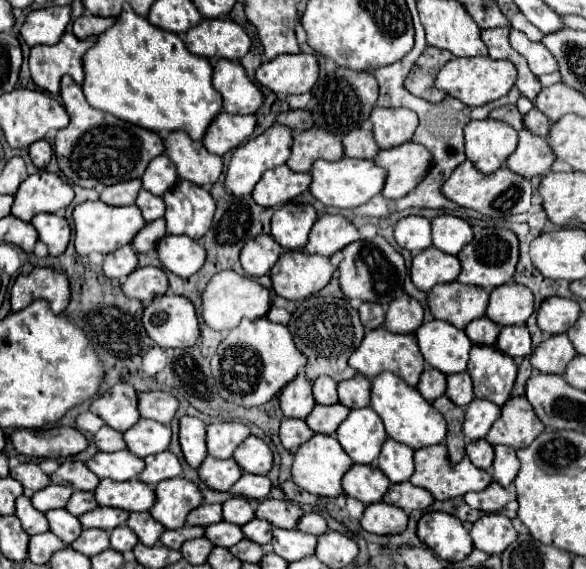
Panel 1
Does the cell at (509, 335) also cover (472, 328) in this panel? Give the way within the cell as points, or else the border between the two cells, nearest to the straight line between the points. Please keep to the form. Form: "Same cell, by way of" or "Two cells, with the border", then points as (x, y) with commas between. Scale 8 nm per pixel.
Two cells, with the border (495, 345), (501, 327)

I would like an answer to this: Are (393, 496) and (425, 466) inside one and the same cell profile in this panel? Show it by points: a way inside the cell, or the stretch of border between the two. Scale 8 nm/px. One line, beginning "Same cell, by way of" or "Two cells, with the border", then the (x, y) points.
Two cells, with the border (410, 481), (412, 484), (414, 484), (414, 486), (419, 486), (420, 488), (425, 488), (426, 490), (428, 490), (428, 492), (432, 494), (435, 500)

